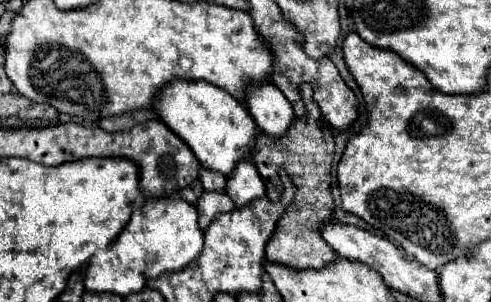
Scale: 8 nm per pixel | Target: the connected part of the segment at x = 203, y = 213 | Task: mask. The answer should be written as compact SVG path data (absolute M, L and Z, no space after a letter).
M205 191L197 199L197 213L199 213L199 227L207 229L211 219L219 213L233 211L235 203L229 199L227 193L223 191Z

